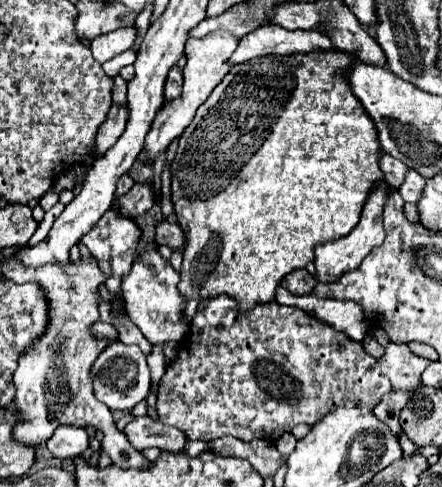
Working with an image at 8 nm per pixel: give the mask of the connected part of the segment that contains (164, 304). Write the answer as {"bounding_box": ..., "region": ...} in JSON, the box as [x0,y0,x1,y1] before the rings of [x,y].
{"bounding_box":[122,242,188,344],"region":[[[156,242],[146,244],[146,248],[140,252],[140,258],[136,258],[130,274],[122,278],[128,318],[142,330],[142,334],[152,344],[162,344],[170,340],[178,342],[188,332],[188,322],[182,320],[186,300],[180,296],[176,288],[178,282],[180,282],[180,274],[172,268],[168,260],[160,256]]]}

